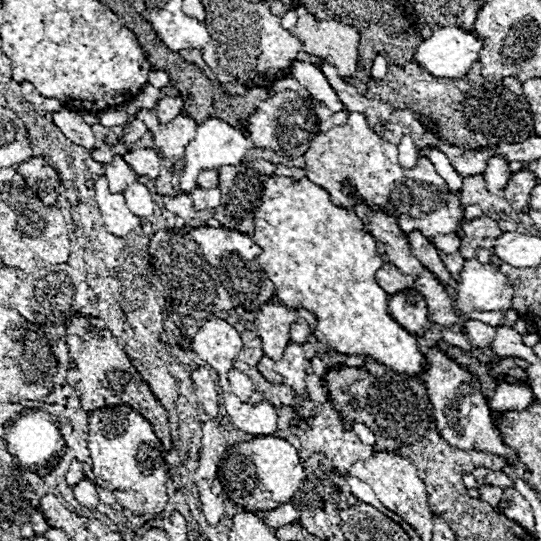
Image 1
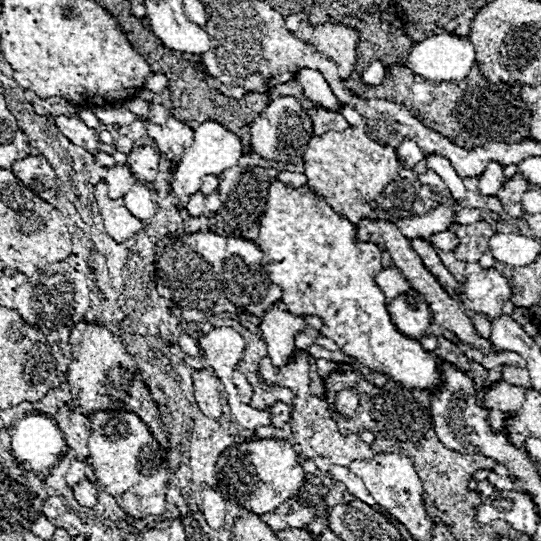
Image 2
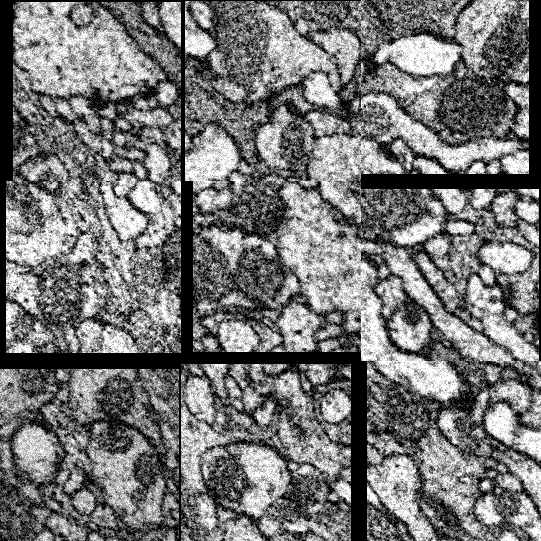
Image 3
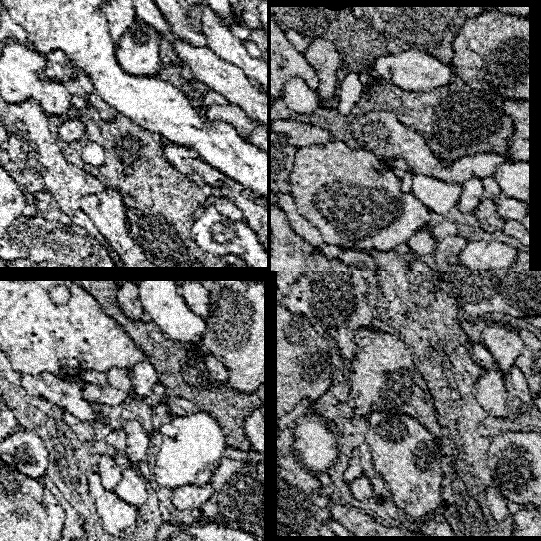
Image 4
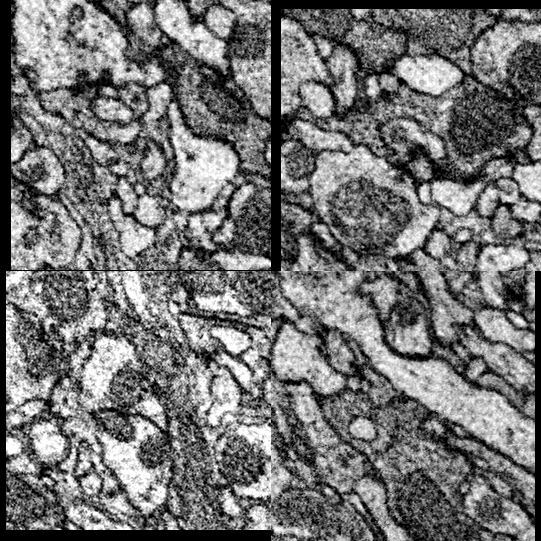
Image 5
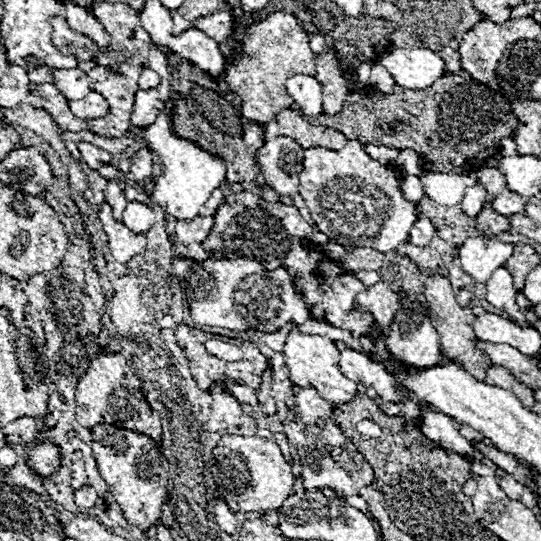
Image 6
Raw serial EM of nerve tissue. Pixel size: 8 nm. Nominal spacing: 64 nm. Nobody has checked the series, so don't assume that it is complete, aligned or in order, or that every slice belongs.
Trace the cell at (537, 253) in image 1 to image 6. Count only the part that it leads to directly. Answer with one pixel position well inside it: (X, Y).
(478, 258)

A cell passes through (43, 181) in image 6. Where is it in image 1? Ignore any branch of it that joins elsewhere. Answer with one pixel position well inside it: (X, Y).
(38, 173)

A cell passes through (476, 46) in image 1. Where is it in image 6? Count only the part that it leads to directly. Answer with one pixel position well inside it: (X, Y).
(412, 69)

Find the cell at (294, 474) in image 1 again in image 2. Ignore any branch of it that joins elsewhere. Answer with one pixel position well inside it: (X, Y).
(259, 476)

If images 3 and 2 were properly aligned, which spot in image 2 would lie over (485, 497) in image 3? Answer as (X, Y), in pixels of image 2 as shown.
(479, 497)

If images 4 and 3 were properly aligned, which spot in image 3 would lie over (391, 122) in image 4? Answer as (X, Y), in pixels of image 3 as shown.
(391, 108)

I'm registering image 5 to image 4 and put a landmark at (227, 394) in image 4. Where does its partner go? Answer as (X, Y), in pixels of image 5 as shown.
(245, 113)

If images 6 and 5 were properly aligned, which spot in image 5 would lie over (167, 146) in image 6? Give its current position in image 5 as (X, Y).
(178, 145)

